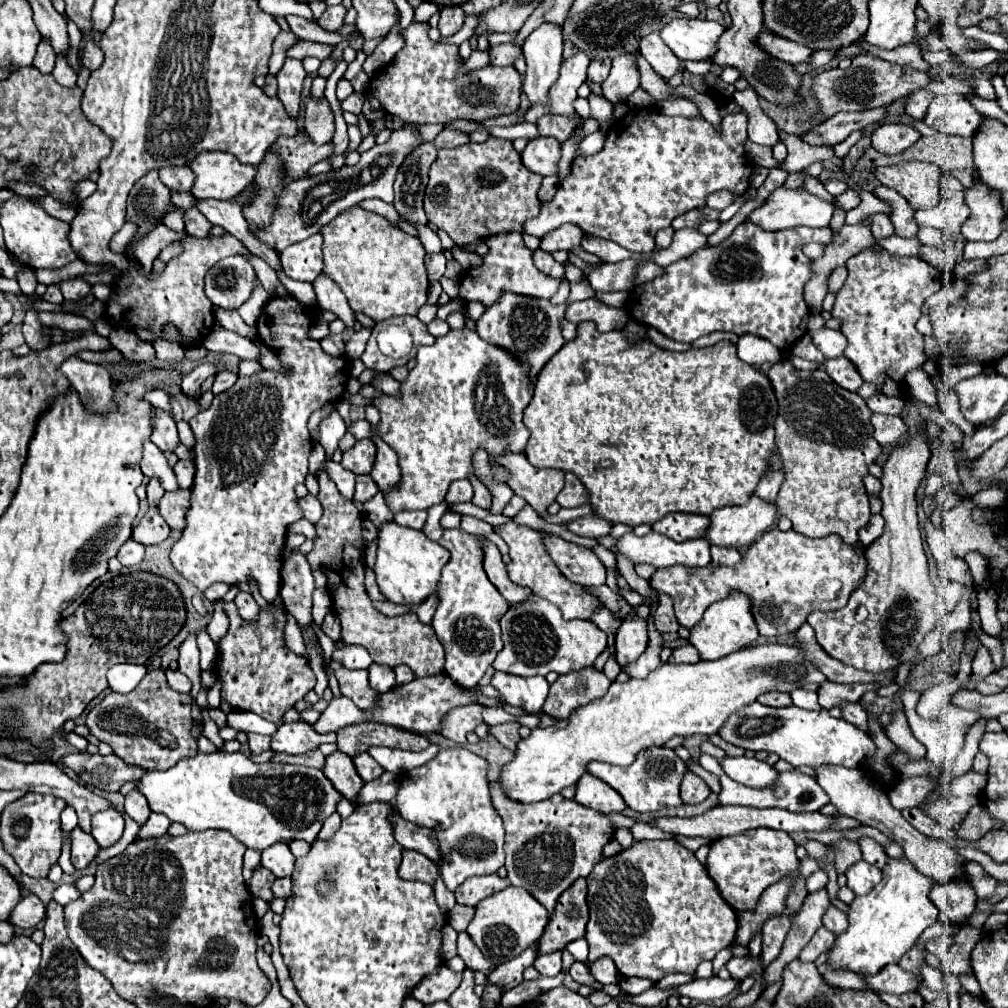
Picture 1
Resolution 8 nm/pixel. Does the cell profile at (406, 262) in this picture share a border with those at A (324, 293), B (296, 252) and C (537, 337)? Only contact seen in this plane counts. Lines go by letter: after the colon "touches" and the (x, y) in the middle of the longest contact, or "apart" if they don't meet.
A: touches (340, 290)
B: touches (322, 252)
C: apart

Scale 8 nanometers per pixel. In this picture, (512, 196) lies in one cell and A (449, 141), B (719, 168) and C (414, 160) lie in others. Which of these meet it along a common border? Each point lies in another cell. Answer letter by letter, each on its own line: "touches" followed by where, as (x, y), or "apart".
A: touches (453, 147)
B: touches (530, 218)
C: touches (427, 183)

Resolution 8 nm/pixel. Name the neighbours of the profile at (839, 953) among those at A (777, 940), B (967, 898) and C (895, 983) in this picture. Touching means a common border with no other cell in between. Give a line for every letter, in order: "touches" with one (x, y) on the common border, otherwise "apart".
A: apart
B: touches (934, 903)
C: touches (881, 969)

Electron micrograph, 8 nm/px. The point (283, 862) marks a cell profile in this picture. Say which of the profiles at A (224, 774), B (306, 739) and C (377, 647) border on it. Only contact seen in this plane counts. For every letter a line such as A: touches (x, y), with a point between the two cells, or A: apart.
A: touches (273, 844)
B: apart
C: apart

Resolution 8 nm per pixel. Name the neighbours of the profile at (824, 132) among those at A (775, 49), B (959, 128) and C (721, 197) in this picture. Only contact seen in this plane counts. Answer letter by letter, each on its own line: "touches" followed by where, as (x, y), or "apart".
A: apart
B: apart
C: apart

